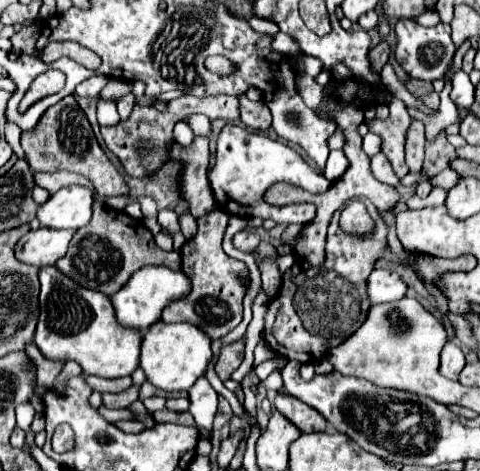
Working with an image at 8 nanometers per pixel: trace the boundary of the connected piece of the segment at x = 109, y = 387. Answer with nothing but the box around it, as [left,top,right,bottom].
[87,375,133,393]

